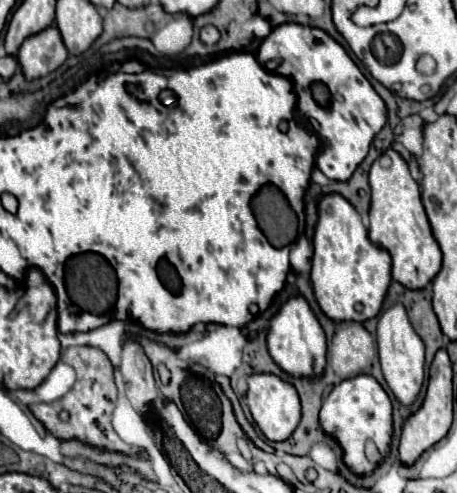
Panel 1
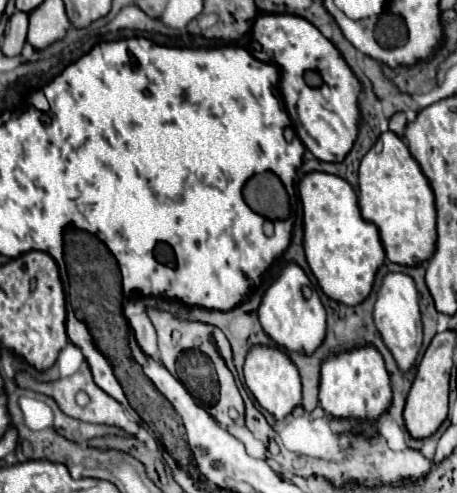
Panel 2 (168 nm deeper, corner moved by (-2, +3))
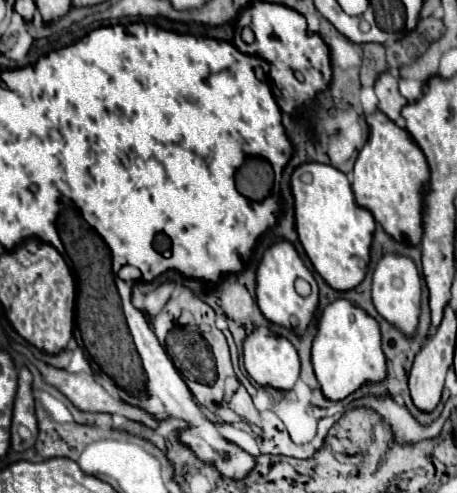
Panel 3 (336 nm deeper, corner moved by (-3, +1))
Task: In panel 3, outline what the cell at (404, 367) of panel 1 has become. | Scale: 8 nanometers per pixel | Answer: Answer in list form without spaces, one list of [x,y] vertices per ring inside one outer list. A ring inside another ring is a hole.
[[[387,254],[379,260],[375,272],[373,272],[373,304],[377,312],[393,324],[399,332],[405,336],[415,336],[417,334],[417,324],[419,324],[419,302],[421,302],[422,276],[417,272],[415,264],[411,258],[403,256],[393,256]]]

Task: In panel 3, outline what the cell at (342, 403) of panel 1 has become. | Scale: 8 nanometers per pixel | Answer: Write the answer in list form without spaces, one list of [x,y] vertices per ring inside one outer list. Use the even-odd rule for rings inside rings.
[[[349,300],[331,302],[321,314],[319,332],[311,348],[311,362],[323,396],[333,402],[345,400],[363,384],[383,382],[387,376],[387,364],[381,350],[379,324]]]

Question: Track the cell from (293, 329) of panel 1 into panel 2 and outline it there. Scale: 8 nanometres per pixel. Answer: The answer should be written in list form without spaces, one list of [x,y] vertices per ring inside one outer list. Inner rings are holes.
[[[290,262],[286,264],[280,274],[274,278],[274,282],[266,288],[262,294],[262,302],[258,308],[260,324],[264,332],[280,346],[286,350],[302,350],[304,346],[320,346],[326,334],[326,310],[318,298],[318,294],[312,294],[310,300],[304,300],[302,296],[302,286],[310,286],[310,280],[306,272]]]

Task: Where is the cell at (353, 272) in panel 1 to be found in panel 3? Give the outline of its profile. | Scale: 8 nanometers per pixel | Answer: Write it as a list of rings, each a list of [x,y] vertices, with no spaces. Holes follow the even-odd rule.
[[[317,162],[301,164],[293,172],[291,186],[297,234],[315,272],[337,292],[357,288],[367,274],[375,218],[369,210],[357,206],[347,176],[333,166]]]

